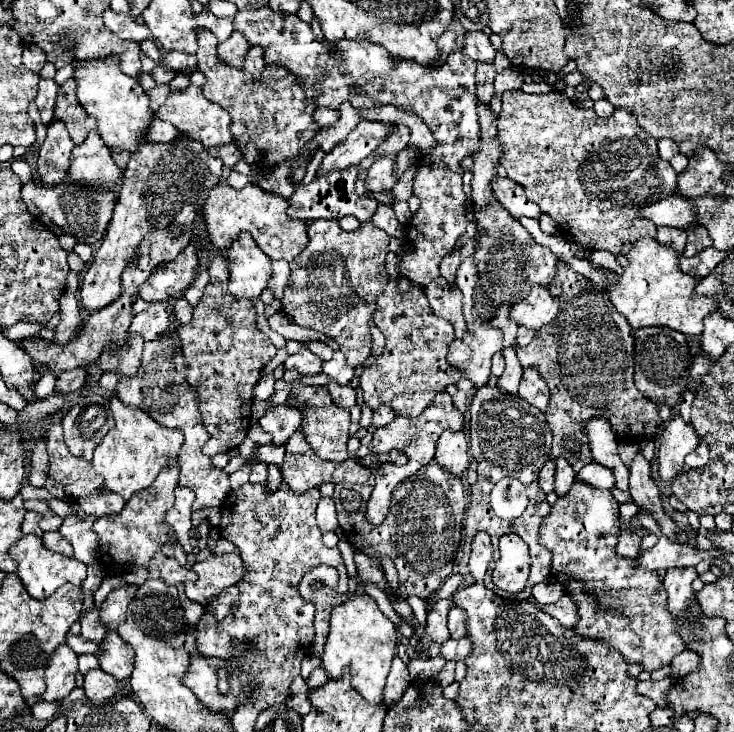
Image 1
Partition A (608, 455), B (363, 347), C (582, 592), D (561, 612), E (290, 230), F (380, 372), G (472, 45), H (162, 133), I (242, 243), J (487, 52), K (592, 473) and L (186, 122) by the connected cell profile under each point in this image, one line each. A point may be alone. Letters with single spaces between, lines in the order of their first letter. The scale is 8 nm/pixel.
A
B
C
D
E
F
G J
H
I
K
L

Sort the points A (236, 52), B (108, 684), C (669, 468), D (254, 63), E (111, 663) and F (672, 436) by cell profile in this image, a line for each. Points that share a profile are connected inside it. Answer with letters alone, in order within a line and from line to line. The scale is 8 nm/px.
A
B
C F
D
E

